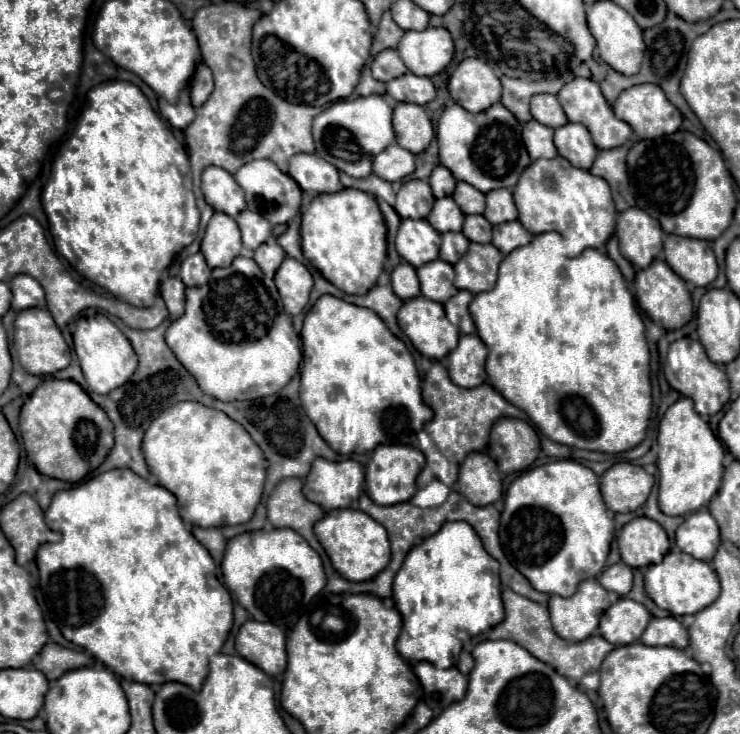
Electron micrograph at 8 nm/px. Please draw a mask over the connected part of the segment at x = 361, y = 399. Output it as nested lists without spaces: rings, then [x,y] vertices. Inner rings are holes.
[[[321,296],[313,308],[307,312],[305,316],[305,322],[303,322],[303,330],[301,330],[302,354],[303,361],[300,368],[301,380],[299,398],[301,402],[301,408],[305,411],[305,414],[309,416],[309,420],[313,420],[317,432],[321,432],[321,438],[337,452],[337,454],[363,454],[363,452],[371,452],[375,446],[379,444],[407,444],[407,438],[411,438],[413,434],[421,432],[421,428],[425,426],[425,422],[429,422],[433,418],[433,412],[429,412],[429,408],[425,408],[425,402],[421,400],[421,380],[419,380],[419,374],[417,374],[417,368],[415,368],[415,360],[409,352],[409,348],[405,346],[403,340],[399,340],[387,326],[385,322],[369,308],[361,308],[361,306],[355,306],[355,304],[349,304],[341,298],[335,298],[335,296]]]

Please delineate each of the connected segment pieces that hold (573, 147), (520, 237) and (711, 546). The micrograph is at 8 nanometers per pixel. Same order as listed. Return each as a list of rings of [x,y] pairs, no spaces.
[[[565,124],[555,130],[555,146],[559,150],[559,156],[567,158],[575,168],[589,170],[595,162],[597,148],[591,142],[589,130],[583,124]]]
[[[519,220],[513,222],[505,222],[505,224],[497,224],[493,226],[493,246],[507,256],[511,250],[525,246],[533,240],[531,232],[525,232],[525,228],[521,228]]]
[[[697,510],[687,516],[687,520],[677,528],[677,546],[697,560],[711,562],[719,546],[719,528],[709,510]]]

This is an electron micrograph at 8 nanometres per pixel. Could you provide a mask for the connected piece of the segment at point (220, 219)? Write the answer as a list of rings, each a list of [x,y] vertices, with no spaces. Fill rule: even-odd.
[[[215,212],[201,240],[201,254],[211,268],[229,266],[241,252],[241,234],[237,222],[225,212]]]

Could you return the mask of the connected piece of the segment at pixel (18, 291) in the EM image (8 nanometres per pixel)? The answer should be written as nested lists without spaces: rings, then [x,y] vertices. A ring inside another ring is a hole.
[[[19,274],[9,282],[9,286],[13,292],[13,302],[11,302],[13,310],[25,310],[25,308],[33,308],[33,306],[47,308],[45,292],[33,276]]]

